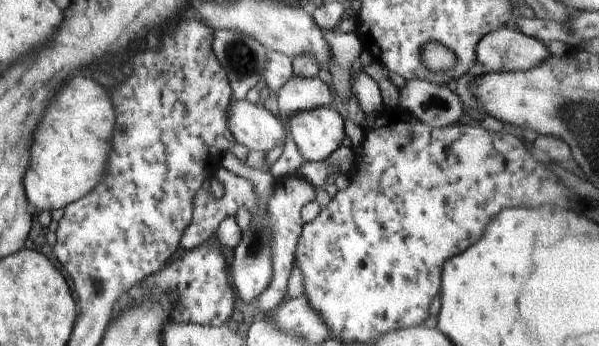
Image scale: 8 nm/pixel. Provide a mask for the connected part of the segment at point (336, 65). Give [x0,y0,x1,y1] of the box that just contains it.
[322,31,363,101]

